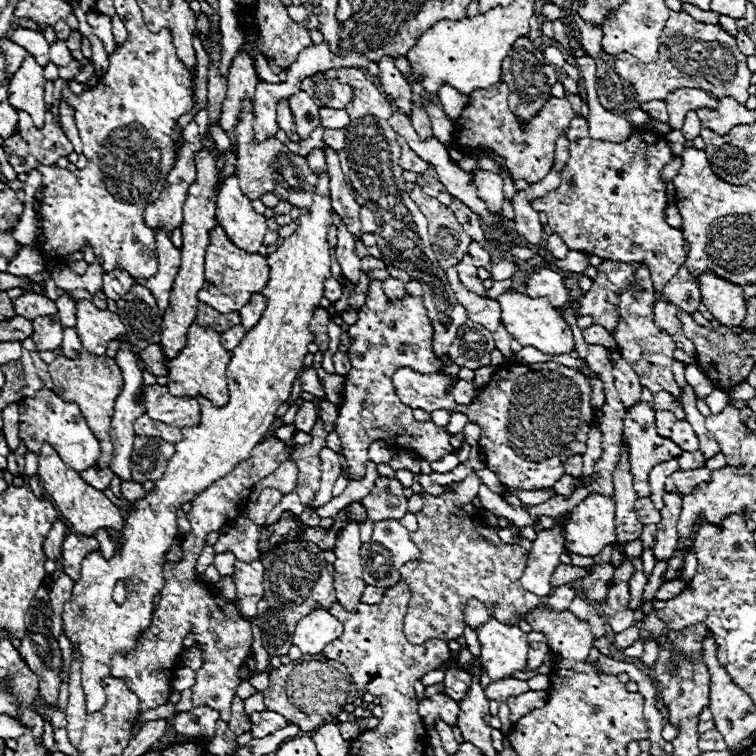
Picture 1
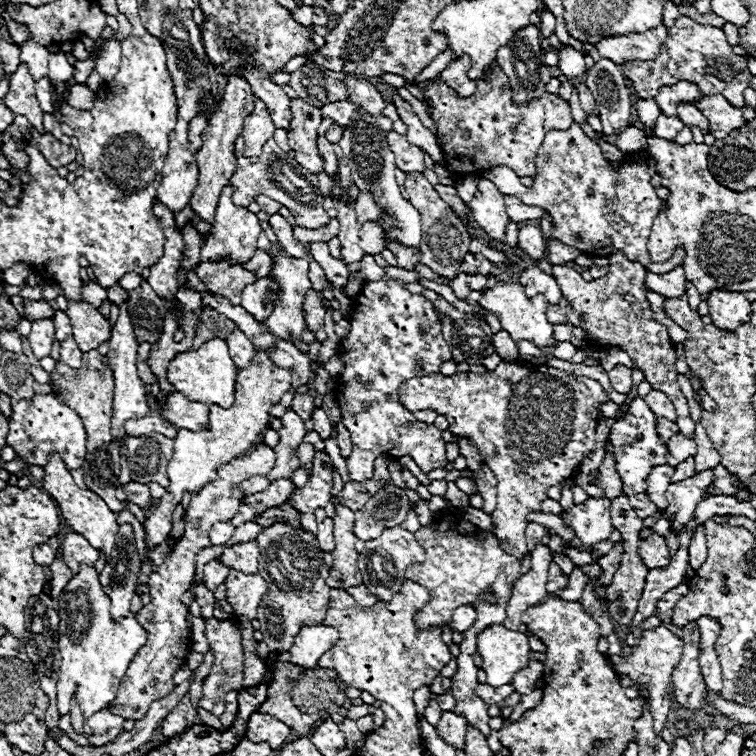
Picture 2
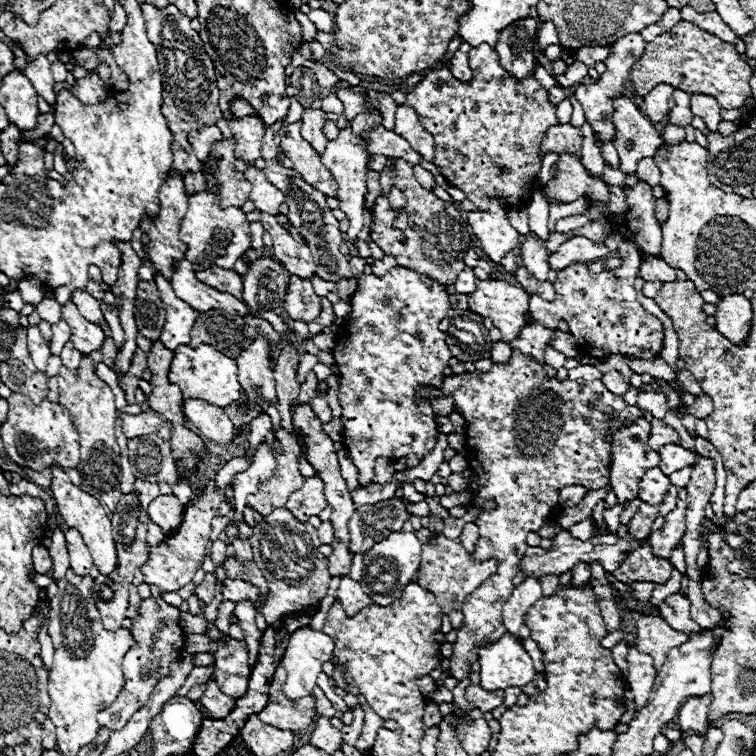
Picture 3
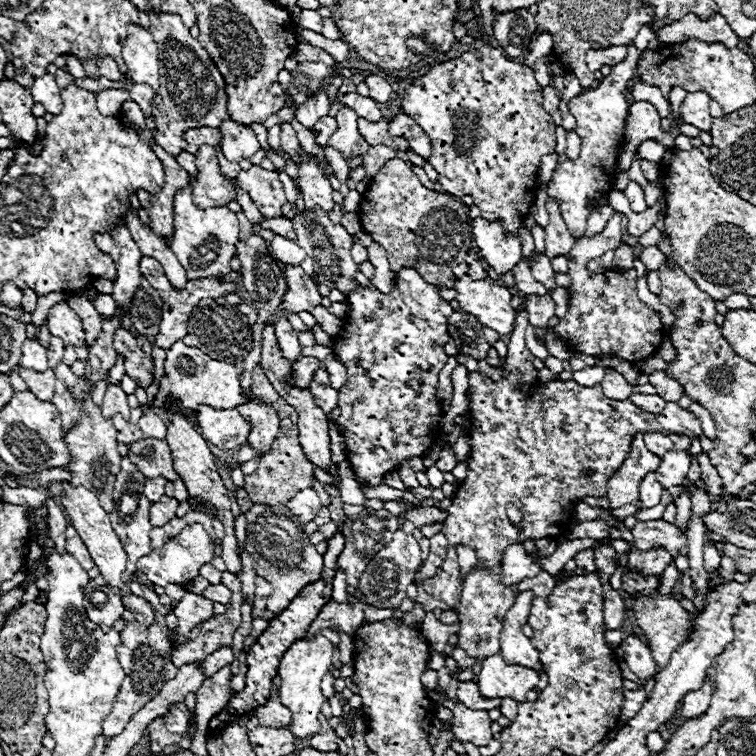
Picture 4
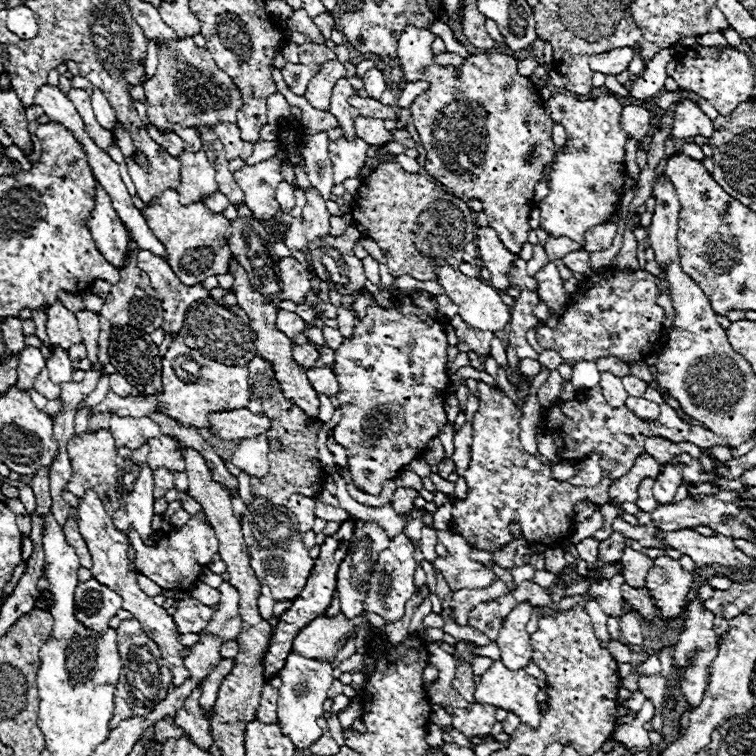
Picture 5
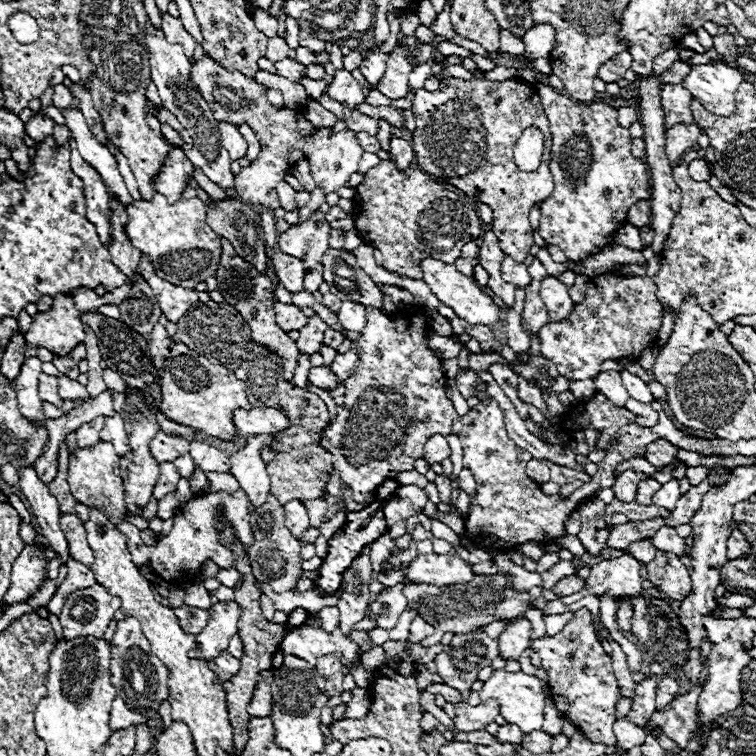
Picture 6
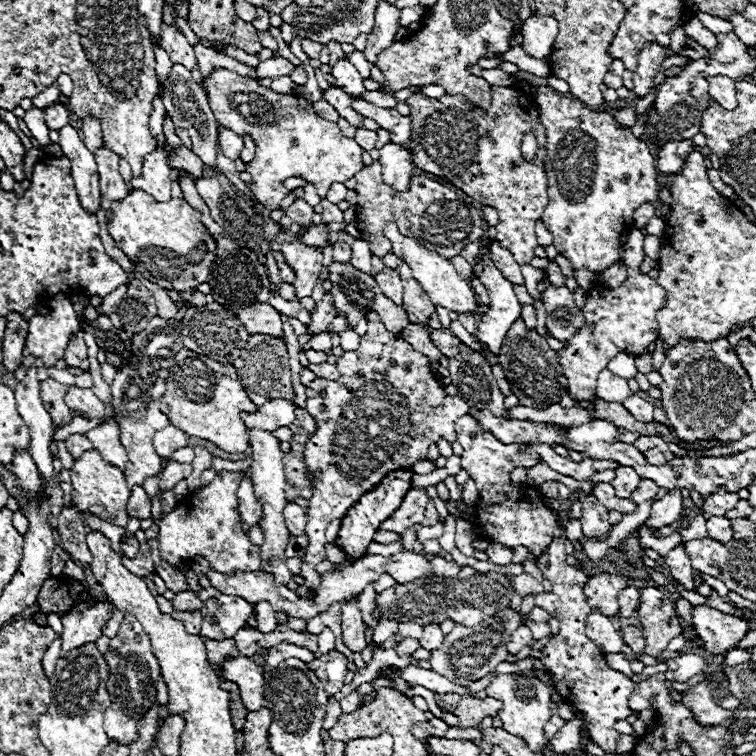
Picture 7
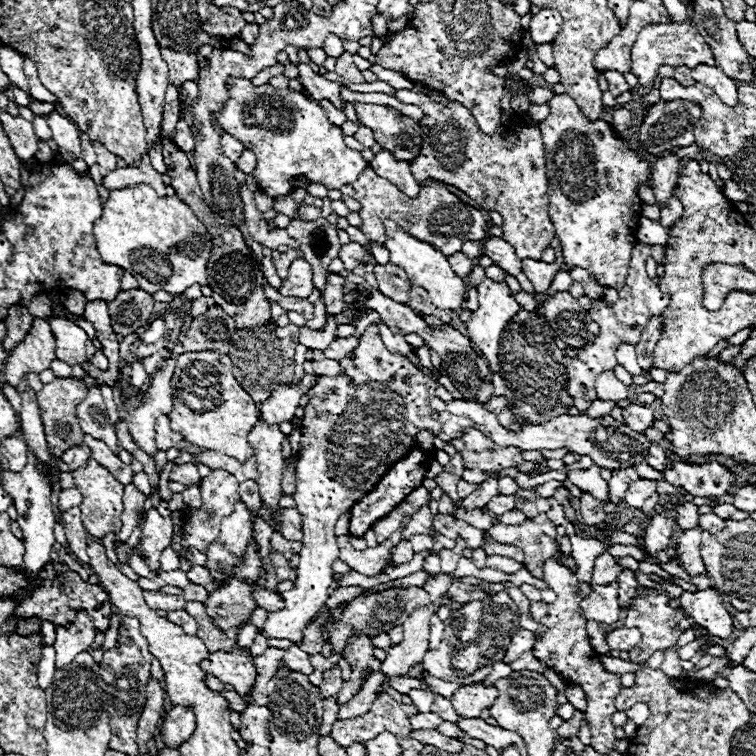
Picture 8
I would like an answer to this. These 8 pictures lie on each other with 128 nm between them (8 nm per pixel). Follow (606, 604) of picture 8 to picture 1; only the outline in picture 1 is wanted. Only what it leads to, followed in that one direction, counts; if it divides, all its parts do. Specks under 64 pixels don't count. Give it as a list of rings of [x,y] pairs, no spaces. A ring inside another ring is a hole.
[[[696,468],[696,470],[678,470],[668,476],[666,490],[680,490],[682,494],[690,494],[694,486],[700,482],[708,482],[712,478],[712,470],[708,468]]]

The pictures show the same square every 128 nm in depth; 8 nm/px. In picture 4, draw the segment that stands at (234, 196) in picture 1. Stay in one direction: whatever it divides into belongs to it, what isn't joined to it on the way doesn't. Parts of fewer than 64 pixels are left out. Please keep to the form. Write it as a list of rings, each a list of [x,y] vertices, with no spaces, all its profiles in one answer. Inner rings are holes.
[[[184,188],[176,192],[174,198],[174,236],[166,240],[168,248],[180,258],[180,264],[188,270],[188,278],[212,278],[218,274],[228,274],[230,258],[236,254],[236,242],[240,240],[240,224],[232,210],[226,206],[222,208],[208,208],[200,210],[192,202],[192,188]]]

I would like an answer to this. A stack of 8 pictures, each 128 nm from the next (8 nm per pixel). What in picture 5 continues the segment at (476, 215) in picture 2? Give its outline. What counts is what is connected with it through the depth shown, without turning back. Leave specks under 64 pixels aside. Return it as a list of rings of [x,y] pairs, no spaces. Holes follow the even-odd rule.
[[[476,228],[476,246],[478,246],[478,256],[482,260],[482,266],[490,270],[492,280],[490,284],[496,286],[496,290],[506,290],[508,288],[508,272],[518,258],[512,254],[498,238],[498,234],[490,228]]]

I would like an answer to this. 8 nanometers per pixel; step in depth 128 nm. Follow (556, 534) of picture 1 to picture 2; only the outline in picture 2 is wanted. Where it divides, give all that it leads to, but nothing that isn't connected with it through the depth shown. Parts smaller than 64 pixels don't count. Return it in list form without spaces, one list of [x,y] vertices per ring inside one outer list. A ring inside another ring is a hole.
[[[538,542],[532,550],[532,566],[530,572],[526,572],[512,590],[512,596],[508,600],[506,606],[506,620],[504,626],[508,626],[508,630],[518,630],[520,616],[530,608],[540,604],[546,596],[546,580],[548,580],[548,568],[552,564],[552,554],[550,554],[550,546]]]

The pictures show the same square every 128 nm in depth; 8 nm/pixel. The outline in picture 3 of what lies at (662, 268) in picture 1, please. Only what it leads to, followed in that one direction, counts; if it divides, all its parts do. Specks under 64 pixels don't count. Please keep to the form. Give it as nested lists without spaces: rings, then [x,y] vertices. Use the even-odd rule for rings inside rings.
[[[558,124],[550,126],[546,130],[544,142],[540,146],[540,158],[546,154],[556,152],[556,154],[574,154],[576,158],[582,158],[582,132],[578,126],[572,124]],[[638,180],[636,186],[624,186],[626,210],[608,218],[612,232],[618,232],[622,238],[630,240],[642,256],[660,256],[662,232],[654,216],[656,200],[652,186]]]

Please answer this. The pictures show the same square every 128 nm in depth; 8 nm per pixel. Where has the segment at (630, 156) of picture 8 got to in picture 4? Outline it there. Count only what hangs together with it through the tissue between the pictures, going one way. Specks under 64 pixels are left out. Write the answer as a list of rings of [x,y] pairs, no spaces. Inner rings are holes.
[[[628,44],[628,56],[618,62],[616,66],[612,66],[612,72],[600,80],[598,86],[588,88],[586,92],[582,92],[580,96],[572,98],[568,102],[570,112],[576,118],[576,132],[582,138],[582,148],[580,148],[580,156],[576,160],[566,160],[562,164],[558,164],[558,168],[554,170],[548,194],[558,198],[560,202],[560,210],[562,210],[562,218],[568,226],[568,230],[572,232],[574,238],[582,236],[586,230],[586,218],[590,216],[590,210],[586,208],[588,200],[598,200],[600,196],[604,196],[608,190],[608,186],[614,182],[614,168],[616,166],[616,156],[620,152],[622,146],[622,130],[626,124],[626,116],[628,116],[628,102],[626,102],[626,84],[628,80],[632,80],[634,70],[636,70],[636,62],[638,62],[638,50],[632,44]]]

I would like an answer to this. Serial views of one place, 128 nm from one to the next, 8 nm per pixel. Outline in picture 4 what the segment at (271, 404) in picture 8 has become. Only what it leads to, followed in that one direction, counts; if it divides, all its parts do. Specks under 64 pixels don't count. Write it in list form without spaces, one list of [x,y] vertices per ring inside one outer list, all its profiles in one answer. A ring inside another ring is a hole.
[[[204,404],[198,406],[192,418],[204,430],[204,438],[222,450],[242,446],[250,432],[250,424],[242,418],[242,414],[236,408],[214,410],[212,406]]]

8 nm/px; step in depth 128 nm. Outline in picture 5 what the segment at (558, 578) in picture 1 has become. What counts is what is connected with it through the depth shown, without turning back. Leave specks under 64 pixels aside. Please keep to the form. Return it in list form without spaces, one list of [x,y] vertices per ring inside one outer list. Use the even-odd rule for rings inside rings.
[[[524,580],[524,582],[514,590],[514,596],[516,596],[518,602],[530,600],[534,606],[550,606],[550,604],[552,604],[552,598],[550,598],[550,594],[546,592],[546,588],[534,584],[532,580]]]

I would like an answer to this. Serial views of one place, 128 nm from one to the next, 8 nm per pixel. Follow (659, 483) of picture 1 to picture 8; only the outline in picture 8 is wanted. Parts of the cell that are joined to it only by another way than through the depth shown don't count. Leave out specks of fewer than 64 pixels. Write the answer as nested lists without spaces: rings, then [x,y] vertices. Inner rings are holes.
[[[636,480],[632,482],[632,486],[628,488],[628,494],[624,496],[624,502],[628,506],[634,506],[634,508],[642,508],[646,498],[650,498],[652,494],[656,492],[656,482],[650,482],[650,480]]]

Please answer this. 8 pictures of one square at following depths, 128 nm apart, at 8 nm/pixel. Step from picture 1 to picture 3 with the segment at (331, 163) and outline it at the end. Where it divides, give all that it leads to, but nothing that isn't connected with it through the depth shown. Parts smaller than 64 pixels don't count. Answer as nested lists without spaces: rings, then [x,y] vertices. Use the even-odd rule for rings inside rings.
[[[306,108],[302,114],[302,136],[312,144],[312,148],[322,156],[328,144],[328,138],[324,136],[324,112],[322,110],[314,110],[314,108]]]

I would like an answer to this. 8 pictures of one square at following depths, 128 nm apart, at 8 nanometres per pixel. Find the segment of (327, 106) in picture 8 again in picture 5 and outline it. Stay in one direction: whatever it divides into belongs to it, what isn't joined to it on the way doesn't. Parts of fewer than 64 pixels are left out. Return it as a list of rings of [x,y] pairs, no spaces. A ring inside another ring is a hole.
[[[284,80],[275,83],[277,90],[284,95],[290,106],[302,108],[302,126],[306,134],[318,134],[318,132],[330,132],[338,126],[338,120],[330,112],[314,112],[306,98],[296,98]]]

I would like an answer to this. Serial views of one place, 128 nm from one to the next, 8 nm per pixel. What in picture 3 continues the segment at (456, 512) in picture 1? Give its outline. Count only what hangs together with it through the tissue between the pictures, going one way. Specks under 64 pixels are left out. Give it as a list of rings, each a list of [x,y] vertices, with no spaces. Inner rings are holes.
[[[434,534],[428,544],[422,544],[422,564],[418,568],[418,580],[416,582],[436,596],[436,602],[444,614],[450,614],[454,610],[460,610],[464,598],[468,594],[472,594],[486,578],[496,574],[496,570],[498,570],[496,558],[476,562],[474,554],[462,546],[460,538],[450,540],[446,536]]]

